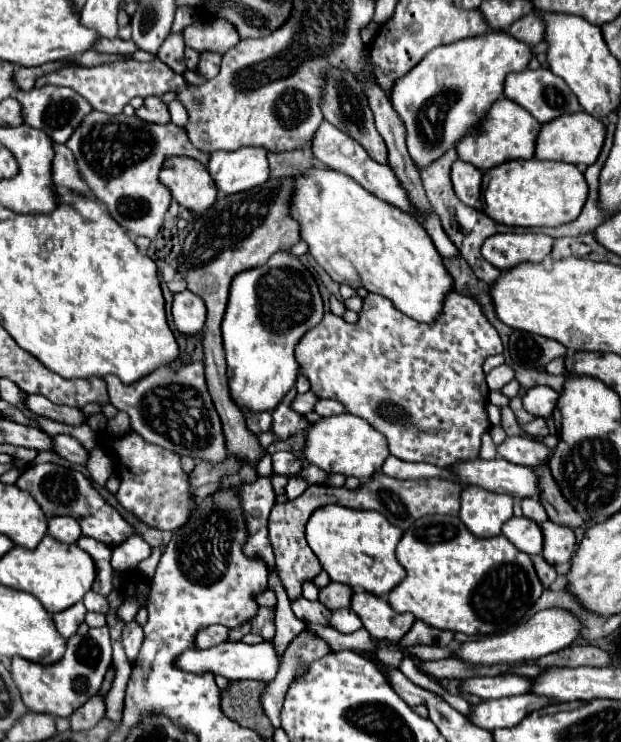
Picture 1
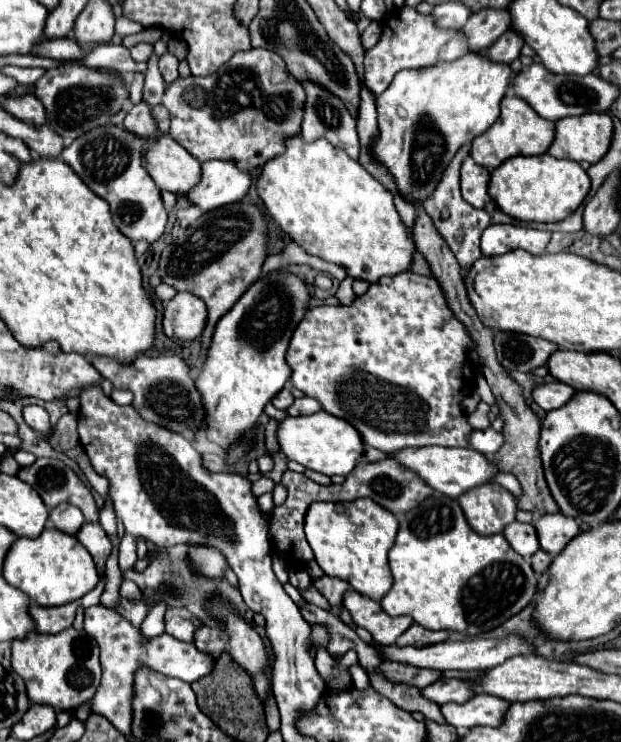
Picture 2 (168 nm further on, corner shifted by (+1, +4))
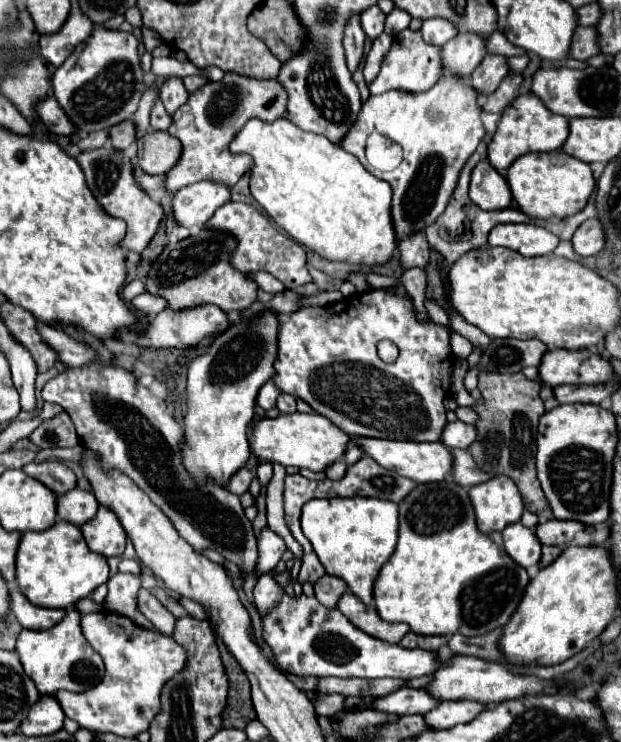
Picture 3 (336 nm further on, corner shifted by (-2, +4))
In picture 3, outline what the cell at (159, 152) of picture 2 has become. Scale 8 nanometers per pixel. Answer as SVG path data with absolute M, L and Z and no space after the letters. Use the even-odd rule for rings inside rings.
M152 131L142 137L142 153L138 157L138 165L148 175L166 175L170 167L180 159L182 145L170 133Z

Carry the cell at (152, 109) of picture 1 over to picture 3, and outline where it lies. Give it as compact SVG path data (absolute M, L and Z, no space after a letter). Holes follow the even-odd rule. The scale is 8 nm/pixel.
M122 121L114 127L108 129L108 137L110 143L116 151L126 151L128 147L132 147L136 143L136 133L134 133L134 125L130 121Z

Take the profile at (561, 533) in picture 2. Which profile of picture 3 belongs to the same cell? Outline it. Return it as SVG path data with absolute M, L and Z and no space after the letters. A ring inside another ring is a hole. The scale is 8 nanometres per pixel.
M548 519L542 521L536 527L536 537L540 539L542 545L558 545L566 547L574 539L578 531L584 531L584 525L578 521L558 521L558 519Z

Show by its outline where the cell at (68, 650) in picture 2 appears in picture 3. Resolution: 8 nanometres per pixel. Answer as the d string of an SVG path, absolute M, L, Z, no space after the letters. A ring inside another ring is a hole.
M68 609L64 619L46 631L22 629L18 635L16 653L20 655L26 675L36 683L40 695L54 695L58 689L68 689L74 693L88 691L104 677L104 663L84 639L80 631L80 613L76 609Z

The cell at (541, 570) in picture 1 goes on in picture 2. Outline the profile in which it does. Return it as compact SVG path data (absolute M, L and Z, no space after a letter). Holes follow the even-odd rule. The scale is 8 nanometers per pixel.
M539 549L539 551L531 557L533 571L535 571L537 575L543 575L543 573L547 571L547 567L551 565L551 561L553 561L553 557L551 557L551 555L547 555L543 549Z

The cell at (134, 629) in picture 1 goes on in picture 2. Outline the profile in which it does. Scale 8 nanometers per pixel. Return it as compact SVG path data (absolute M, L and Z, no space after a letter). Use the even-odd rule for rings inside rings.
M119 599L117 613L119 613L121 617L125 617L133 627L141 627L143 619L147 617L147 603L145 603L145 601L127 601L127 599Z

